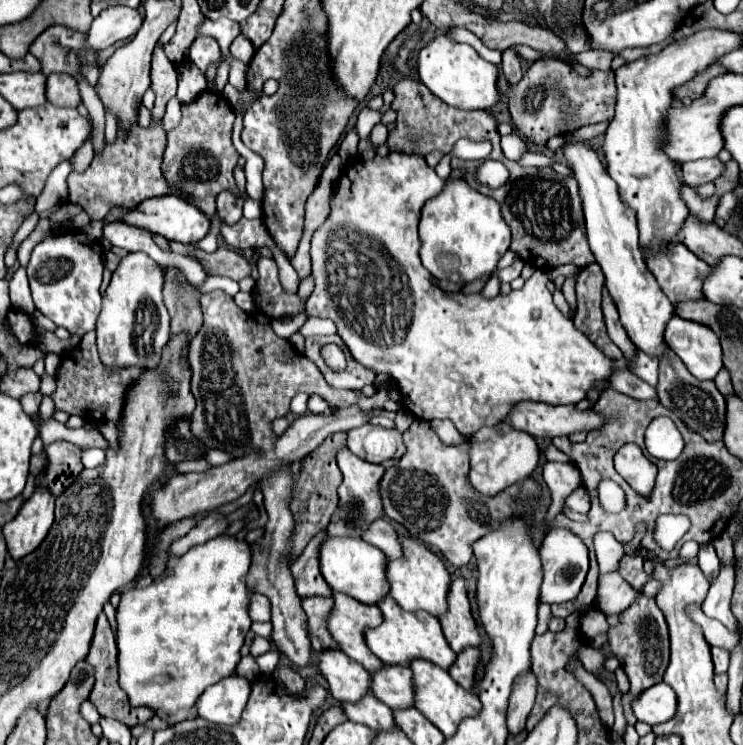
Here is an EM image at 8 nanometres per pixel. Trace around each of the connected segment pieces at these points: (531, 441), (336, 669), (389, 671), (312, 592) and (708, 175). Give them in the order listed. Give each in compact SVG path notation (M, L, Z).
M496 424L492 428L482 428L470 438L470 482L472 486L486 494L496 496L508 486L530 478L538 466L540 450L536 440L520 430L514 430L510 424Z
M322 652L318 668L338 702L358 702L370 692L370 672L366 672L356 660L350 660L344 652Z
M384 666L382 670L374 672L372 694L392 710L414 706L414 686L412 686L410 668Z
M320 530L304 548L302 556L292 564L292 574L296 580L298 596L332 596L332 588L326 584L324 576L320 574L318 564L318 550L326 540L326 530Z
M718 158L708 160L696 160L682 164L682 180L686 186L690 186L694 192L698 192L698 186L712 182L724 174L724 162Z

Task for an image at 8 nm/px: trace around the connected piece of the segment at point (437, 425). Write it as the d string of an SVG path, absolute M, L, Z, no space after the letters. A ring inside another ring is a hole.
M432 420L430 424L432 424L432 430L438 434L438 438L440 438L444 444L454 446L454 444L462 444L462 442L468 440L466 436L462 436L462 434L454 428L454 424L452 424L450 420Z

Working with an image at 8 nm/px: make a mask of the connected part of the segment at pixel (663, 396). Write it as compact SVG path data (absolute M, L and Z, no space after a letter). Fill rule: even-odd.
M666 350L666 356L660 358L660 380L656 384L658 402L672 410L678 418L686 422L692 430L702 434L706 440L720 440L726 426L726 400L714 386L714 380L698 380L694 378L680 358L672 350Z

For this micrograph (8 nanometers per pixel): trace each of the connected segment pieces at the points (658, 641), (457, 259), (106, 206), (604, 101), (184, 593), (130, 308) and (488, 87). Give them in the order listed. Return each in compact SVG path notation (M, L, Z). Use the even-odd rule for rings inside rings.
M642 598L642 600L636 600L632 606L628 606L620 614L620 624L608 630L608 638L610 638L612 654L618 658L622 670L626 672L630 680L630 692L622 700L624 716L628 724L636 724L636 716L632 714L632 700L646 688L662 682L662 676L668 668L668 658L670 658L668 626L666 626L662 612L656 606L646 606ZM650 624L654 624L654 630L650 630Z
M458 178L446 182L442 192L424 204L420 216L420 244L422 264L434 278L472 282L496 271L500 258L510 246L510 228L492 196L480 194Z
M162 122L152 124L148 128L134 126L128 136L118 134L114 144L106 144L104 152L100 156L94 156L86 172L70 172L70 202L80 204L92 220L102 220L112 206L136 208L142 200L168 194L170 186L166 184L160 170L164 148L166 132L162 130Z
M540 58L528 68L526 76L518 82L518 86L510 86L508 98L510 98L508 108L518 134L538 146L544 146L552 136L614 118L614 106L616 106L614 72L596 70L596 76L582 78L576 76L572 72L572 66L562 60ZM568 114L574 116L566 120Z
M220 534L206 544L190 548L182 556L172 556L162 576L146 588L130 588L122 592L116 608L116 642L120 688L128 694L132 706L150 706L168 726L196 718L196 700L200 694L230 676L240 662L240 648L250 630L248 602L252 590L246 586L246 576L252 564L252 546L230 534Z
M130 252L122 258L112 282L104 292L102 312L96 326L96 346L104 366L108 368L156 368L162 348L170 340L170 316L162 300L164 276L162 268L144 252Z
M436 36L418 52L420 82L442 102L462 110L488 110L500 102L496 88L498 68L482 60L470 44L452 42L448 36Z

